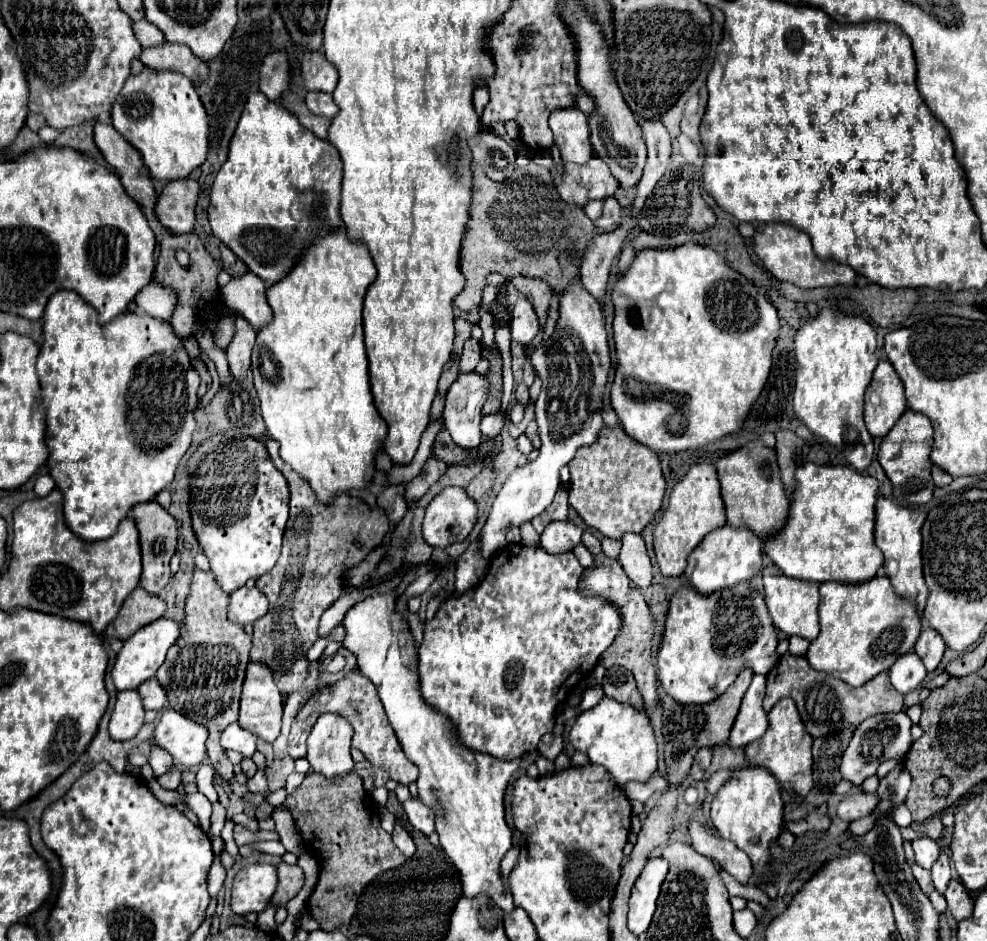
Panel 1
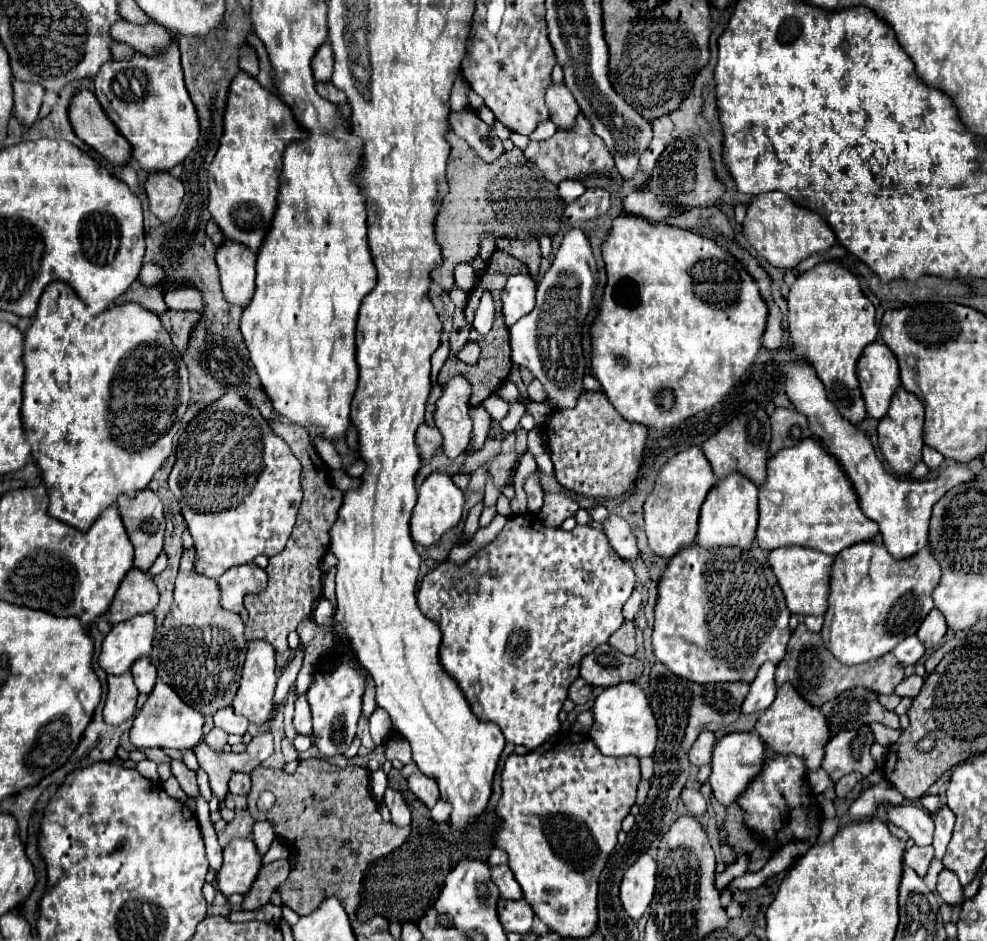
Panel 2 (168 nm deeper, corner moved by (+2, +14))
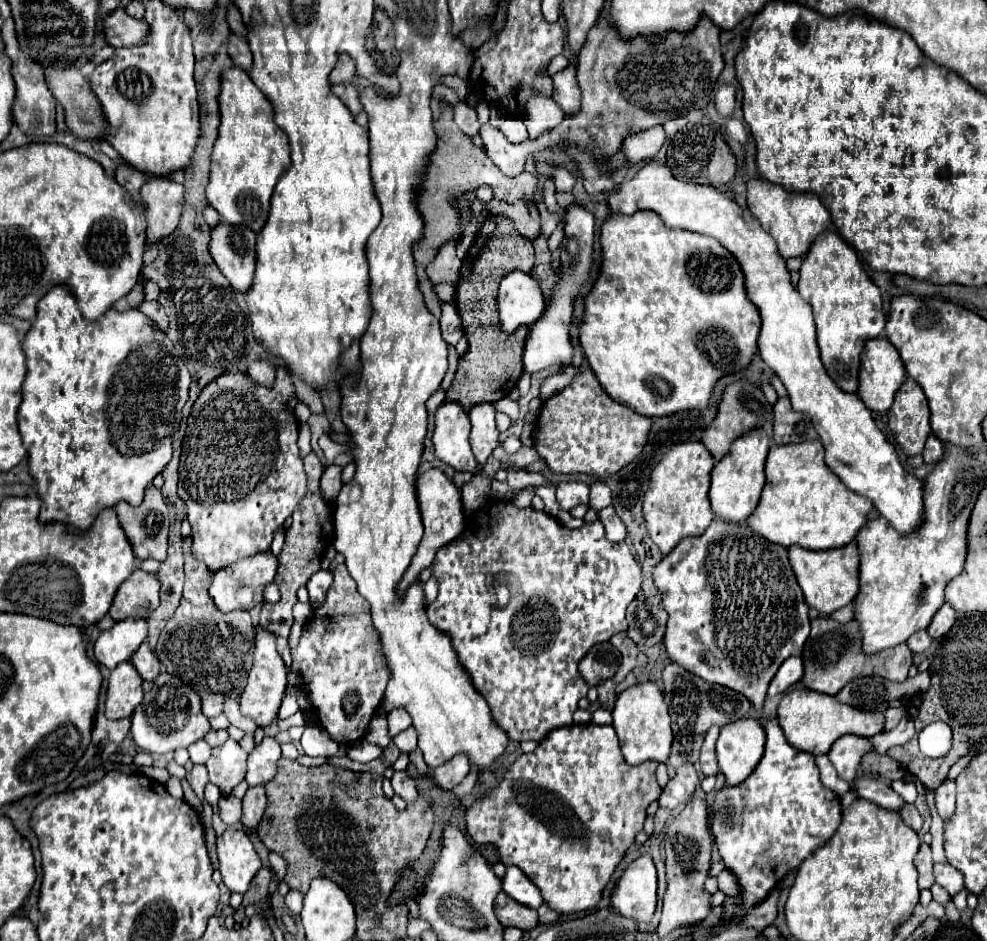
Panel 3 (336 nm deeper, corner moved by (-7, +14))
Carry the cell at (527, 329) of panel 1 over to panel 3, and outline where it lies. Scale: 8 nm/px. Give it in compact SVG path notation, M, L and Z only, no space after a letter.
M517 270L505 274L497 290L497 310L499 326L505 334L513 334L519 326L535 324L545 310L537 280Z

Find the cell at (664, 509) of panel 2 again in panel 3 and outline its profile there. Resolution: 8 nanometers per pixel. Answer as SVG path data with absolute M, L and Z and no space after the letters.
M685 442L663 454L659 466L653 468L649 488L643 496L643 518L651 540L663 554L669 554L679 540L703 534L715 518L711 504L707 502L709 474L713 466L715 458L703 446L703 442Z

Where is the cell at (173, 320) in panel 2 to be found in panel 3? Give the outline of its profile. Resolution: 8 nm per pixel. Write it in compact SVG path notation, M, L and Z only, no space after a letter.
M153 300L153 302L141 302L139 304L139 310L145 314L145 316L149 316L161 330L167 330L167 326L169 326L169 322L167 322L167 314L163 312L163 308L159 306L159 302L157 300Z

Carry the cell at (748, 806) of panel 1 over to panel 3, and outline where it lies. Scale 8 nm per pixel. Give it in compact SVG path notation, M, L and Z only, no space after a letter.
M743 718L721 728L717 760L727 784L741 784L759 764L765 746L765 730L755 718Z

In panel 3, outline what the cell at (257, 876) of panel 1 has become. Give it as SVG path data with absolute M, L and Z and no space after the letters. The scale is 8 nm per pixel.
M237 828L237 830L225 830L221 836L217 836L217 858L223 884L231 892L245 894L251 878L261 868L261 860L247 832Z

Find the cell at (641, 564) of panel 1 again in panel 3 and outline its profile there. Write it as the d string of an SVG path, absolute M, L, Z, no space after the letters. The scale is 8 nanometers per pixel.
M607 506L607 508L599 510L597 516L599 516L599 520L603 522L605 534L607 534L607 538L609 538L611 542L623 542L623 540L627 538L627 528L625 528L625 524L621 522L621 518L615 514L613 506Z

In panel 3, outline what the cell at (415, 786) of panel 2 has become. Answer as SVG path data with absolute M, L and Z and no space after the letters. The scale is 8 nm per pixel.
M457 754L447 764L433 770L433 780L445 790L453 790L467 774L469 774L469 758L465 754Z

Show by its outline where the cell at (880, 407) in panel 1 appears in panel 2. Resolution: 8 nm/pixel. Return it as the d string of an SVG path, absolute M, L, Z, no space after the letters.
M876 340L868 344L858 360L858 380L868 416L880 420L890 408L890 400L900 388L898 360L892 350Z

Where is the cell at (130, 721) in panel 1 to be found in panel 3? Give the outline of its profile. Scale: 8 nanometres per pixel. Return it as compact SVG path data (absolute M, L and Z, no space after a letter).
M121 662L111 670L105 698L105 714L111 720L129 718L143 700L141 676L131 662Z

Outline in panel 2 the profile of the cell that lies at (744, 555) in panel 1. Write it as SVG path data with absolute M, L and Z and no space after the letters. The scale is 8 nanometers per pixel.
M730 474L726 480L718 482L710 490L706 502L702 504L696 544L702 548L736 546L740 550L748 550L756 538L756 526L758 526L758 488L742 474Z

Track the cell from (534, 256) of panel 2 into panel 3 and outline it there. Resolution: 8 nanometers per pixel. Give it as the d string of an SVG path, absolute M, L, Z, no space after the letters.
M491 200L485 210L511 218L515 222L515 228L519 230L519 234L523 234L525 238L533 240L539 234L541 220L539 220L537 210L529 208L529 202L513 202L513 204L509 204L509 202L503 202L503 200Z

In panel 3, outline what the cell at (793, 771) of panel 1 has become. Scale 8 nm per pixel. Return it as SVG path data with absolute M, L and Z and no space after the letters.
M793 688L783 696L777 708L779 724L785 732L785 738L797 750L809 752L813 756L827 754L831 744L841 738L843 734L855 734L863 738L871 738L885 728L885 714L883 712L863 712L859 708L841 704L835 696L827 696L809 688Z

